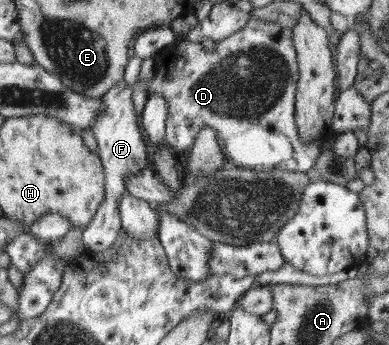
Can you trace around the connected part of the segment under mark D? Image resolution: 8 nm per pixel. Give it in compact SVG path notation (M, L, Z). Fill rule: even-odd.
M250 19L246 22L246 26L241 30L238 30L235 34L230 35L226 39L222 39L216 43L214 51L206 51L202 47L201 41L194 36L189 39L177 39L170 46L162 48L160 52L152 57L156 64L154 64L154 76L150 78L148 82L148 93L154 93L154 95L162 95L166 101L168 101L168 119L165 125L165 145L171 147L175 153L182 154L194 147L194 141L198 139L198 135L205 128L212 129L215 132L218 143L222 147L222 153L226 157L226 162L229 165L236 166L237 168L246 168L249 170L271 170L274 168L280 168L286 171L293 172L309 172L312 173L312 169L317 163L320 153L322 153L322 147L326 143L329 143L331 139L324 140L312 140L312 142L304 142L301 140L301 135L297 131L297 125L295 120L295 99L296 99L296 85L299 79L297 53L293 44L293 33L290 28L282 27L282 25L276 22L266 22L262 19Z

